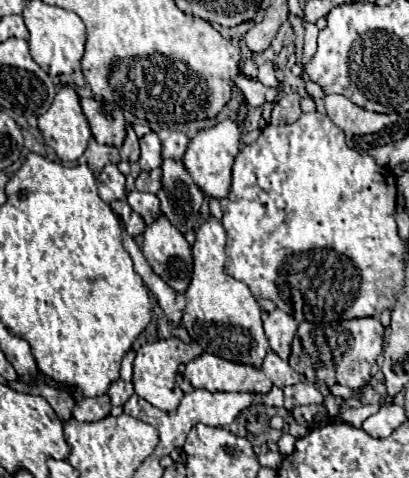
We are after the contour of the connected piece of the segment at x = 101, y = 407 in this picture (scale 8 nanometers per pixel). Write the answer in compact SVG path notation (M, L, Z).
M100 395L94 399L82 399L76 403L74 407L74 419L78 421L98 421L104 419L106 415L110 415L110 397L108 395Z

